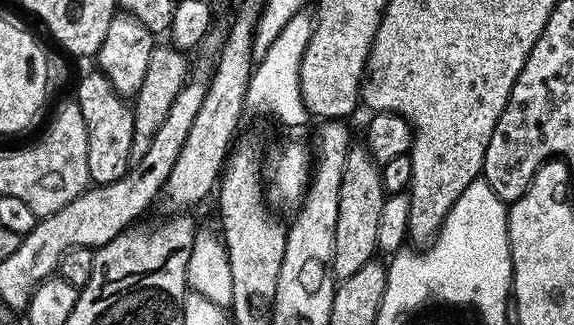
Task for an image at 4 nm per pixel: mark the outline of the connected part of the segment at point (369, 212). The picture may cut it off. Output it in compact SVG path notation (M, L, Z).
M353 146L348 150L348 157L342 170L342 186L338 190L338 226L334 226L334 254L332 271L337 281L350 278L357 270L362 270L378 252L378 222L386 199L384 183L380 177L381 165L373 159L372 152L366 146Z

